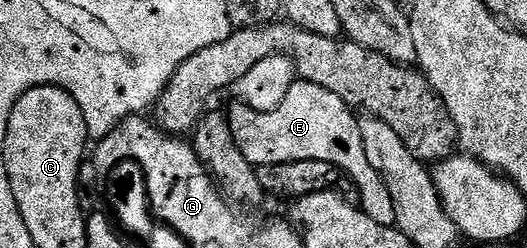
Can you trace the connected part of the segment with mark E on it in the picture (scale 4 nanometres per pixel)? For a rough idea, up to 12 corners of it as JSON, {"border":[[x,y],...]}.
{"border":[[298,79],[274,111],[226,116],[251,165],[334,163],[374,223],[394,199],[366,159],[357,114]]}

